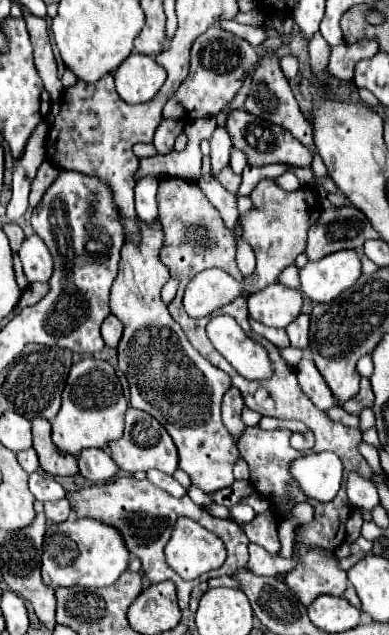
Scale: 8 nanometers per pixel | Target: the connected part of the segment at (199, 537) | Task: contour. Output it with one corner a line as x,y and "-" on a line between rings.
179,517
169,543
165,545
165,555
167,555
167,563
183,577
183,579
197,579
207,571
219,569
225,559
227,559
227,549
225,543
211,531
207,531
205,527
201,527
199,523
195,523
189,517

